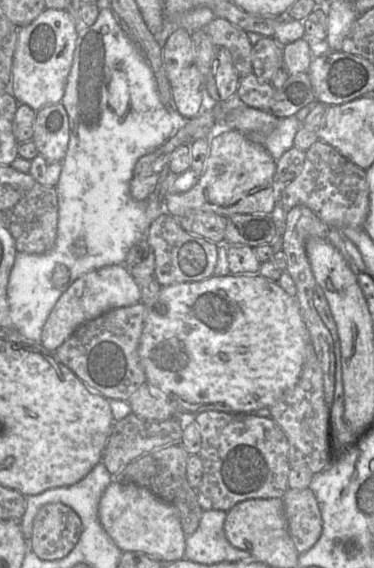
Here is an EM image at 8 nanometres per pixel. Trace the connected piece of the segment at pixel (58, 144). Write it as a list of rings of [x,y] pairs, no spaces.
[[[63,104],[47,105],[36,111],[32,141],[39,155],[61,162],[67,152],[70,124]]]

